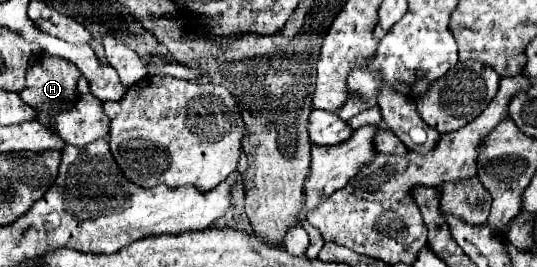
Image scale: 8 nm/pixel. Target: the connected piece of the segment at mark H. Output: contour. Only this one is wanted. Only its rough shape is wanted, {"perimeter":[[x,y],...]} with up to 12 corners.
{"perimeter":[[43,54],[19,94],[39,122],[77,100],[79,70]]}

